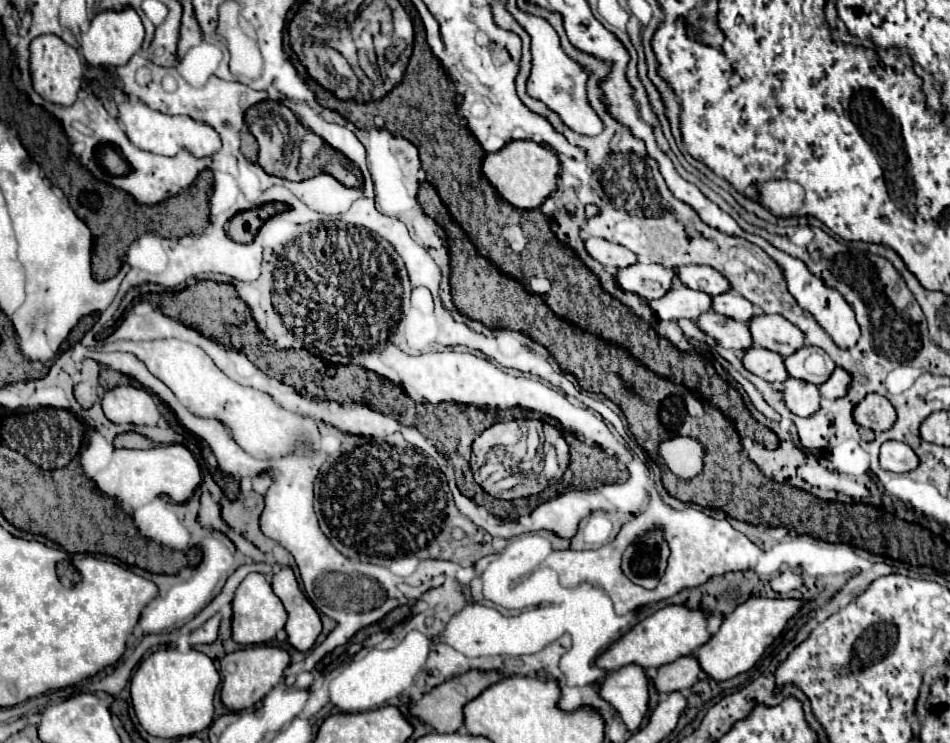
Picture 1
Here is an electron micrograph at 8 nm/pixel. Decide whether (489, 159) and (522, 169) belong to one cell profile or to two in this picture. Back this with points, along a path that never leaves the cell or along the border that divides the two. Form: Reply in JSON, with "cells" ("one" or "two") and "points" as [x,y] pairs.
{"cells":"one","points":[[505,167]]}

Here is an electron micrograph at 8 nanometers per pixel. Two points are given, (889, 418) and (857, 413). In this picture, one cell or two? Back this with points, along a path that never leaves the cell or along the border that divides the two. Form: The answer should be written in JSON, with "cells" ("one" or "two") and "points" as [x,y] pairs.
{"cells":"one","points":[[873,405]]}

